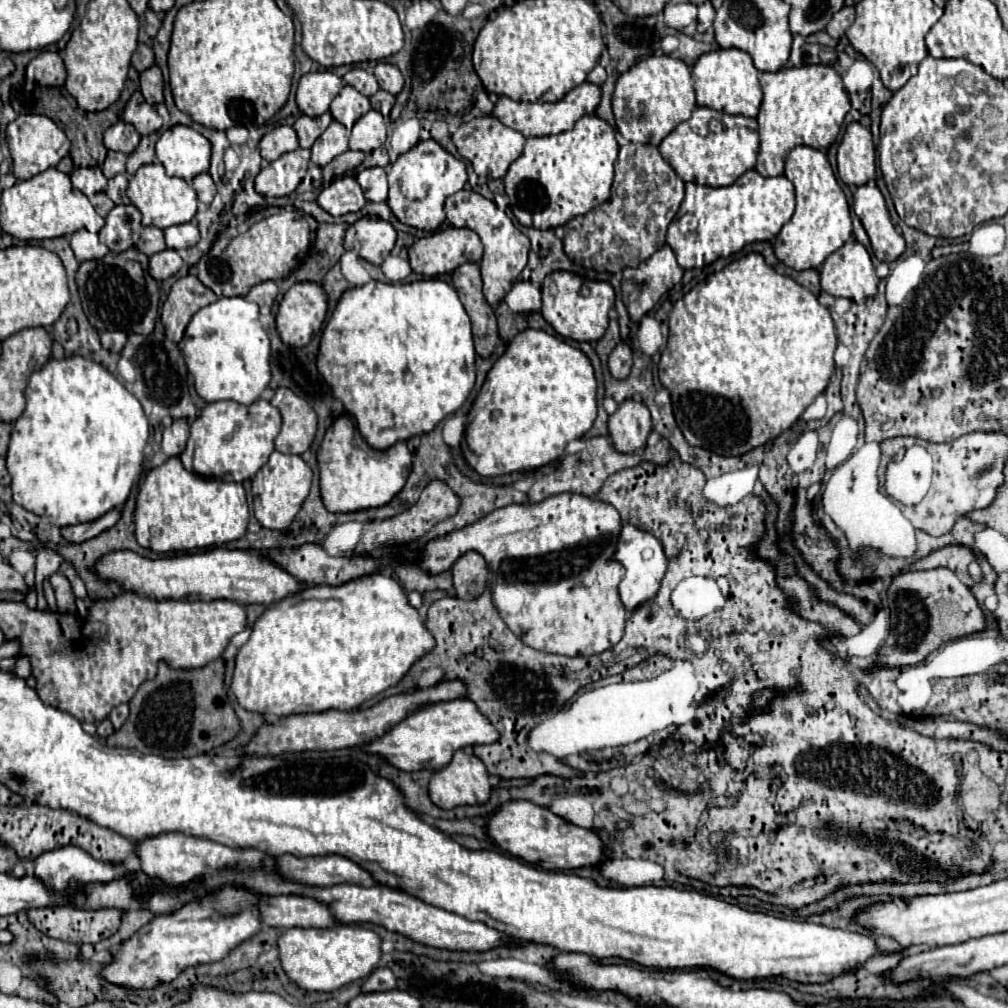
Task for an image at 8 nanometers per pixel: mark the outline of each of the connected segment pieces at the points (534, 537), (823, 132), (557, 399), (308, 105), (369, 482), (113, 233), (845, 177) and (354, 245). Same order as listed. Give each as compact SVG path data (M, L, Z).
M565 492L537 504L493 510L475 526L431 542L423 568L439 574L467 550L477 550L493 574L493 602L501 618L527 646L563 656L593 656L623 636L625 610L617 592L623 566L611 558L619 530L621 520L611 504Z
M801 66L785 68L779 72L759 74L763 102L759 108L759 156L755 170L761 176L781 176L787 154L795 146L811 146L817 150L829 148L849 112L849 96L841 82L841 76L831 66Z
M527 328L519 332L513 342L507 346L505 354L493 364L493 368L487 372L487 378L483 382L483 388L473 404L469 424L473 420L491 422L495 424L495 432L491 436L491 450L489 452L473 452L473 456L467 456L473 460L471 468L479 476L503 476L511 472L527 472L527 470L539 470L551 460L559 458L567 444L581 438L595 422L597 418L597 402L595 402L597 382L593 376L593 366L589 358L579 350L569 346L567 342L543 332Z
M329 70L323 72L309 72L303 74L297 86L297 108L307 116L319 116L329 110L329 104L343 88L339 76Z
M341 416L325 432L321 448L317 452L319 462L319 488L321 500L331 512L359 512L367 508L379 508L389 504L405 486L411 472L413 454L405 442L397 442L387 450L371 450L351 416Z
M133 204L115 206L105 218L105 226L99 230L99 240L113 252L125 252L135 246L141 230L141 214Z
M853 122L847 126L837 152L837 172L847 186L863 186L875 178L875 146L871 130Z
M363 216L347 228L343 246L371 264L381 264L393 250L395 238L397 232L389 222L377 216Z

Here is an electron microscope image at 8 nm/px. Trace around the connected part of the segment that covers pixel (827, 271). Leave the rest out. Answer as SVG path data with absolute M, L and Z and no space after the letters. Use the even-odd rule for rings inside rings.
M849 240L845 246L835 250L825 260L825 264L821 266L821 288L825 292L829 292L831 296L849 298L849 300L859 304L865 298L871 298L871 296L877 294L877 284L879 284L879 278L875 276L875 268L873 268L871 256L865 250L865 246L859 244L857 240Z

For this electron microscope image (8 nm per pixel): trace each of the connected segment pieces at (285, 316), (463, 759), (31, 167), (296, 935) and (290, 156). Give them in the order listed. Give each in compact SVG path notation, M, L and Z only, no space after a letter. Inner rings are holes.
M315 282L293 284L277 308L277 334L287 346L303 348L321 330L327 314L327 296Z
M457 750L447 766L437 770L429 782L431 802L439 808L455 808L463 804L479 804L489 798L489 778L483 762L467 752Z
M21 114L7 126L7 144L13 158L13 174L17 180L29 180L47 168L53 168L69 154L69 140L65 132L47 116Z
M335 924L331 928L289 928L285 930L279 940L279 958L285 974L303 990L313 990L313 992L335 992L355 980L367 978L379 958L381 958L381 938L363 926L353 926L353 924Z
M303 148L283 154L281 158L273 160L267 168L259 172L259 176L255 178L255 190L263 196L273 196L273 198L293 194L307 174L309 160L311 160L311 150Z

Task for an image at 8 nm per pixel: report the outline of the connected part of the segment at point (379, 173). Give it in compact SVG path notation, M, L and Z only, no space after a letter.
M383 168L361 170L357 174L357 180L369 202L385 202L387 200L387 174Z

